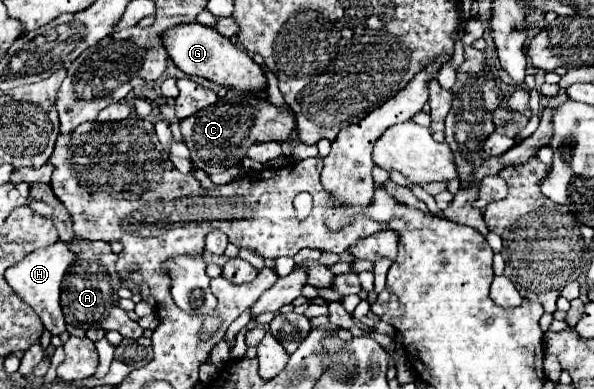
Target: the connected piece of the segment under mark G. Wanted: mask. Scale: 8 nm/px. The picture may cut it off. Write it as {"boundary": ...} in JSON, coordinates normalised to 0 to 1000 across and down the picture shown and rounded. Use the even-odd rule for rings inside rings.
{"boundary":[[[335,59],[301,64],[295,75],[285,75],[274,90],[274,105],[281,116],[285,147],[291,162],[315,193],[335,193],[359,213],[369,213],[372,224],[396,229],[396,234],[419,234],[433,249],[449,254],[449,198],[443,172],[436,172],[409,126],[392,116],[382,95],[369,90],[355,69],[342,69]]]}

